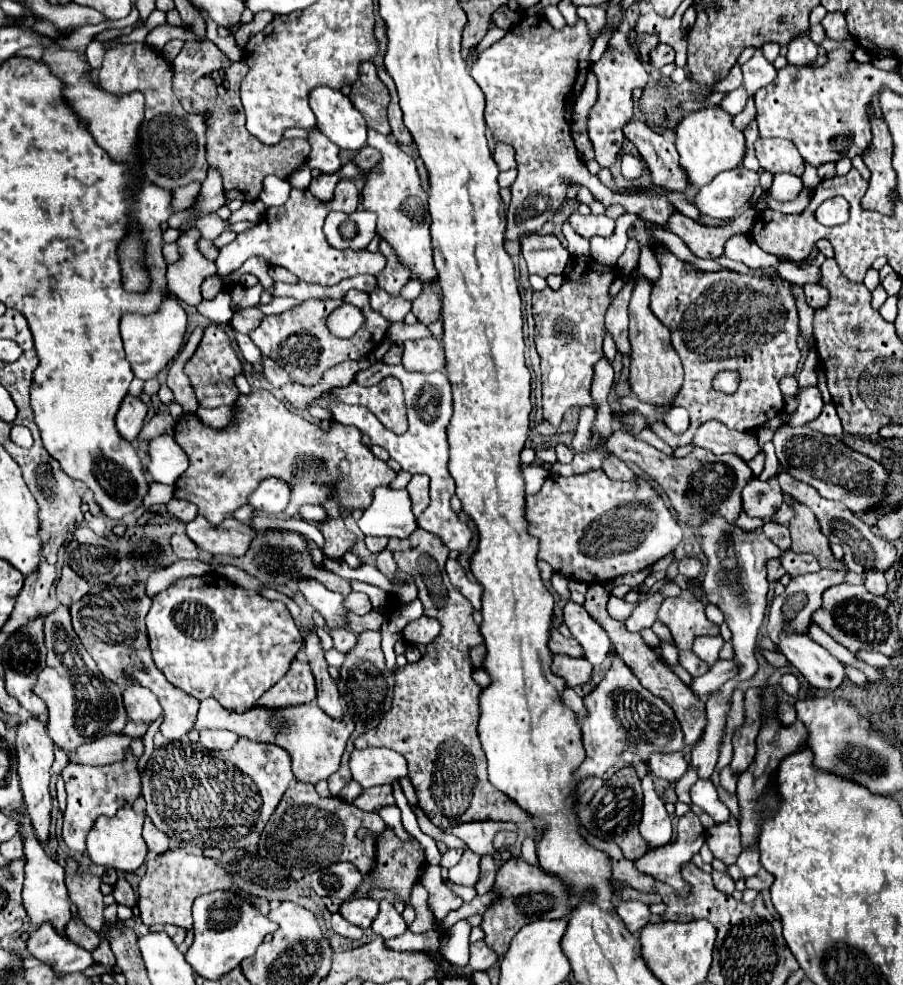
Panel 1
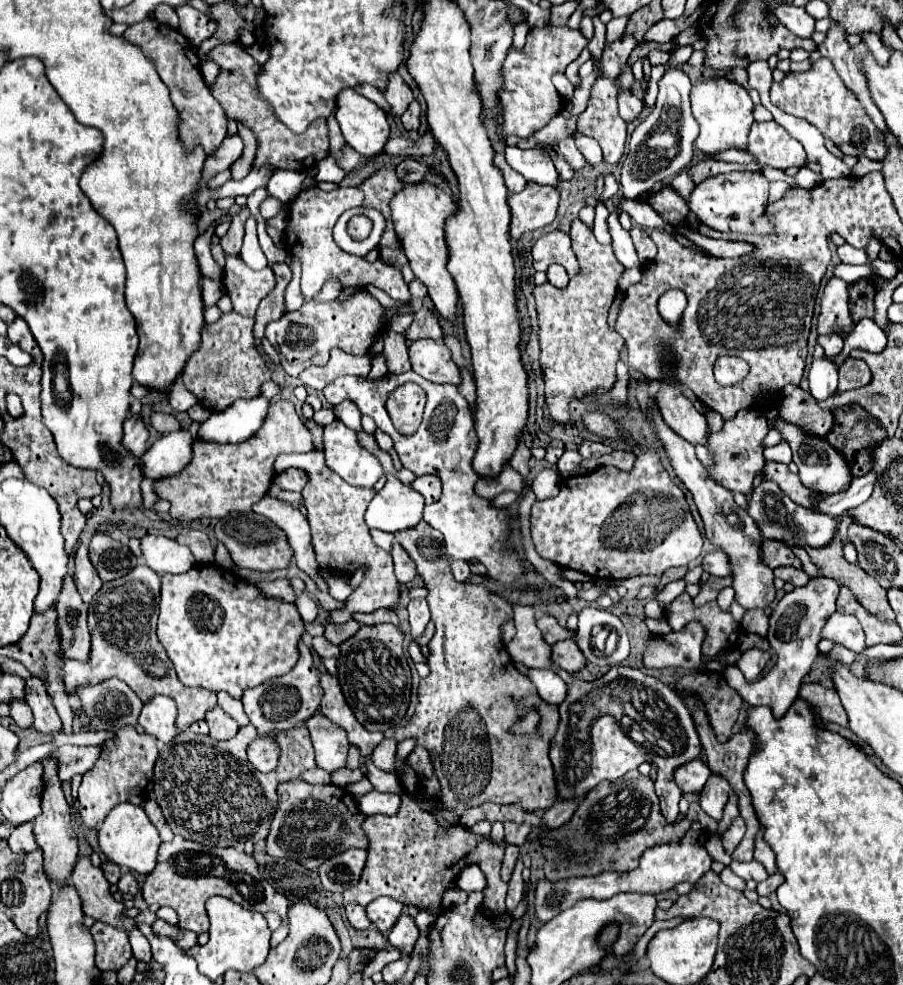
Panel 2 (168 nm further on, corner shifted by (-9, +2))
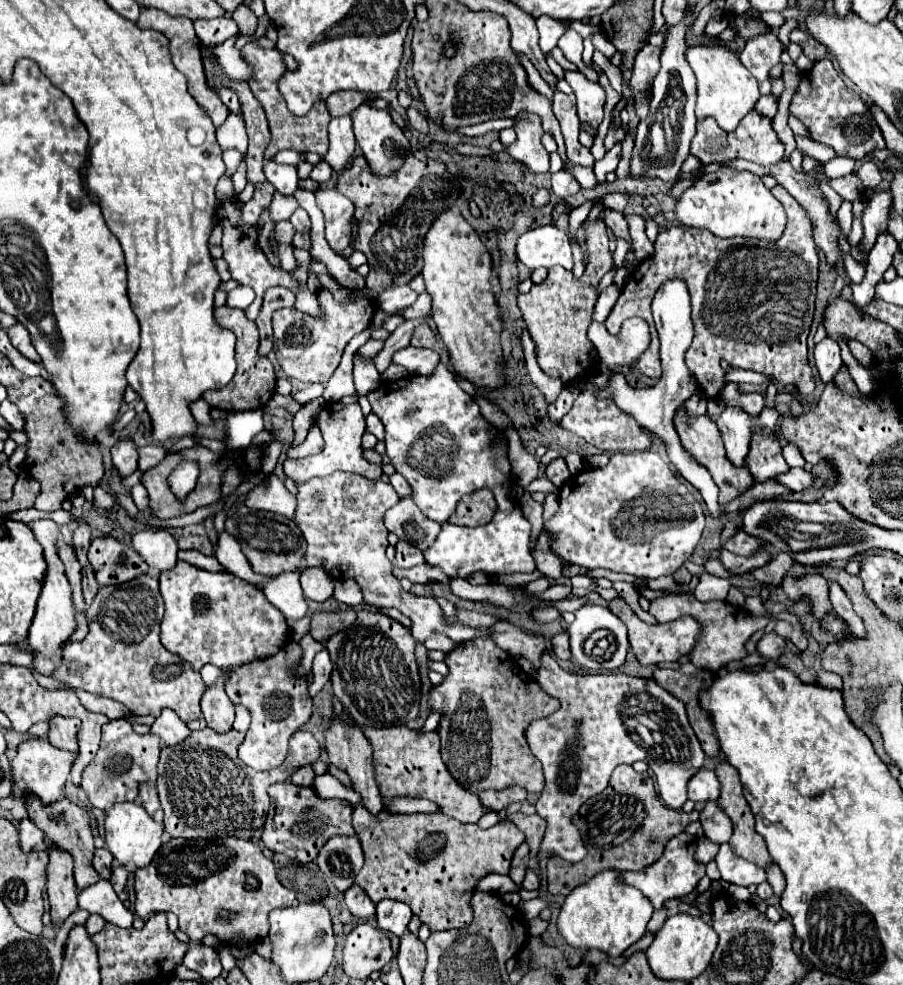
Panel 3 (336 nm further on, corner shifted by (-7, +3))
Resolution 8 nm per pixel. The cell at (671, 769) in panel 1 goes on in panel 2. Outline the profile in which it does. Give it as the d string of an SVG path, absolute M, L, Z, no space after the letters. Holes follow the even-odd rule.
M694 759L690 763L686 763L684 767L674 771L674 779L678 783L678 787L684 793L700 793L710 777L710 769L706 763L702 763L700 759Z

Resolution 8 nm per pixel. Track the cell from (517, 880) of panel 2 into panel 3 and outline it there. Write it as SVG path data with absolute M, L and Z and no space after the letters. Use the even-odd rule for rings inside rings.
M544 650L540 656L540 668L538 668L536 680L538 684L542 684L544 692L560 700L558 712L554 712L548 718L536 720L534 724L530 724L526 732L528 744L534 756L542 762L544 776L546 776L546 786L536 802L538 814L548 822L546 834L540 844L540 852L558 854L568 862L578 862L586 856L586 848L582 844L580 832L576 826L572 826L570 820L588 798L596 796L608 786L612 772L620 764L624 764L624 756L642 756L638 760L644 760L654 770L656 782L658 782L658 794L664 800L664 804L676 810L682 808L682 804L688 800L686 782L690 780L690 776L694 776L694 772L702 768L704 752L698 738L694 736L694 730L690 728L686 708L678 698L666 692L654 678L628 676L618 670L602 672L602 674L570 674L558 666L558 662L550 656L548 650Z

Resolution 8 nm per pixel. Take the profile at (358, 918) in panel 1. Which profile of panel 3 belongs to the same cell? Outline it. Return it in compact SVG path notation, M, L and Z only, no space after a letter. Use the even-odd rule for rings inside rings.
M382 900L376 904L376 922L378 928L400 936L406 932L406 926L410 922L412 910L410 906L398 902L398 900Z

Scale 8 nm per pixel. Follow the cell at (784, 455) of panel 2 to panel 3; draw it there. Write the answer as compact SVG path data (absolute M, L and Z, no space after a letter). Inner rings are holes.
M786 444L786 446L782 448L782 454L784 454L784 460L788 462L788 466L804 466L802 454L800 454L792 444Z

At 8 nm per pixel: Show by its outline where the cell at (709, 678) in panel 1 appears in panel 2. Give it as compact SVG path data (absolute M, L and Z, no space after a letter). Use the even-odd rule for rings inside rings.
M748 649L740 661L736 663L736 667L744 673L746 681L756 681L760 677L760 673L764 671L766 663L770 661L770 651L762 651L762 649Z

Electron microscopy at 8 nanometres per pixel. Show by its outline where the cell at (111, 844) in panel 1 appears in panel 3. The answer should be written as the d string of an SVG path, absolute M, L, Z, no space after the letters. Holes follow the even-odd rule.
M120 802L120 804L114 804L106 812L104 832L106 832L106 836L104 836L106 838L106 848L112 852L112 856L120 864L124 864L124 866L134 864L136 868L144 868L152 862L154 854L162 846L164 826L154 822L138 802Z

